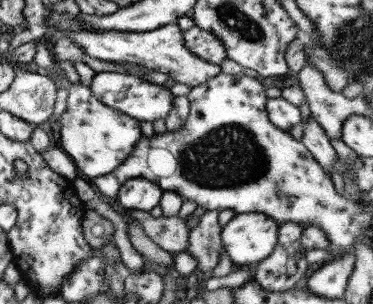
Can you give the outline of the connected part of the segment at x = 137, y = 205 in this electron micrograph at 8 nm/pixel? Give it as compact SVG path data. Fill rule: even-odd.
M134 177L122 184L115 198L119 209L150 212L154 206L159 205L162 193L163 190L155 182L142 177Z

